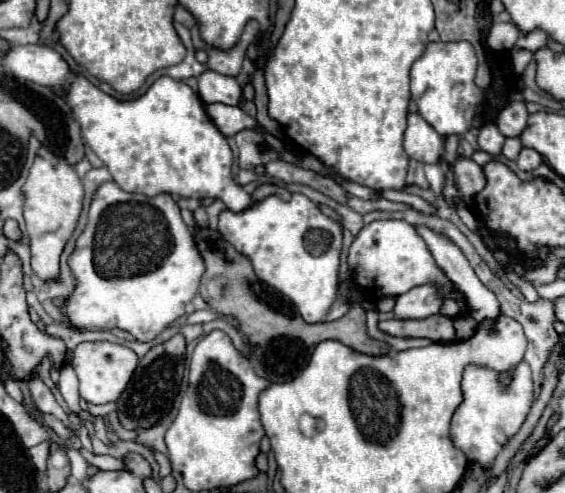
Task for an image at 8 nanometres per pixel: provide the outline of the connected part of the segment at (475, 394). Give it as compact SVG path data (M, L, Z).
M521 361L515 369L515 379L511 387L503 389L501 383L497 381L495 371L469 365L463 373L461 385L463 385L463 403L453 415L451 439L455 447L459 447L467 455L469 461L477 461L483 467L491 467L501 447L507 443L509 437L513 437L519 431L521 423L529 413L529 407L533 403L531 369L525 361Z

